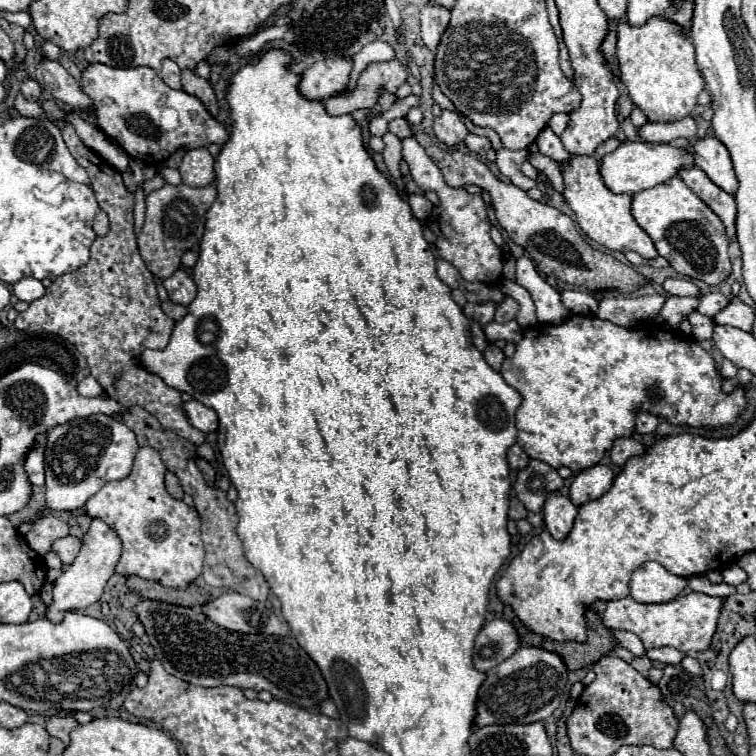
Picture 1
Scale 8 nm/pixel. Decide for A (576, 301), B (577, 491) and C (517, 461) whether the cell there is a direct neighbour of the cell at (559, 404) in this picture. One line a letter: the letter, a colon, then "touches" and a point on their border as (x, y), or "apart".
A: touches (583, 313)
B: touches (588, 467)
C: touches (524, 450)

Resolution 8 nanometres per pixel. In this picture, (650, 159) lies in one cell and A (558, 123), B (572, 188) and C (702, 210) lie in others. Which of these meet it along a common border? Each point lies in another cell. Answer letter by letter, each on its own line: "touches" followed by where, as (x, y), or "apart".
A: apart
B: touches (606, 185)
C: touches (655, 185)

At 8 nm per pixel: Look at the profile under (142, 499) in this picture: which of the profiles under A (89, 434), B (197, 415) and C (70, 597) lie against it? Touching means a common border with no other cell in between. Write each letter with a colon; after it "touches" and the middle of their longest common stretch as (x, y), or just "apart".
A: touches (114, 480)
B: apart
C: touches (115, 535)

